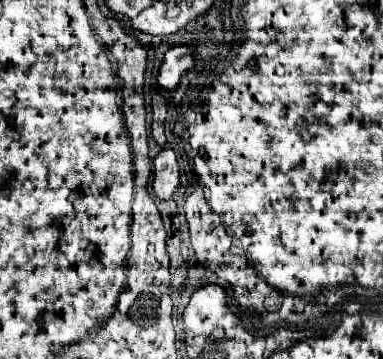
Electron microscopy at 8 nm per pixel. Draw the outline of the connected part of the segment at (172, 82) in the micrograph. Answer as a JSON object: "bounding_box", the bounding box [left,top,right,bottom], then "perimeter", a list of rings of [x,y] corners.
{"bounding_box":[157,44,195,90],"perimeter":[[[187,44],[181,46],[173,46],[167,50],[161,70],[159,70],[159,78],[157,82],[165,88],[165,90],[175,90],[183,78],[183,74],[191,72],[195,68],[195,50]]]}

